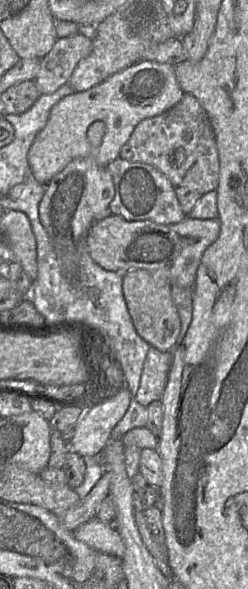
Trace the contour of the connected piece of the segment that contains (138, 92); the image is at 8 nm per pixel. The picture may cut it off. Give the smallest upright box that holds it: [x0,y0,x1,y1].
[28,60,183,185]

